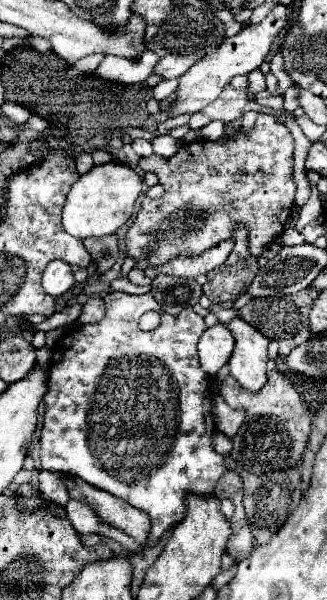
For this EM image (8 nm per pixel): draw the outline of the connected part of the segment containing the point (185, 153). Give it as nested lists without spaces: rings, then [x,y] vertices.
[[[259,113],[255,127],[249,133],[237,129],[231,135],[223,135],[217,141],[199,139],[181,149],[173,157],[141,157],[139,167],[145,171],[153,171],[159,177],[159,183],[165,187],[163,197],[149,199],[143,197],[141,209],[127,231],[125,237],[125,255],[135,259],[135,269],[145,271],[145,267],[159,267],[167,265],[179,257],[195,257],[203,251],[215,247],[225,239],[233,239],[233,231],[241,225],[247,229],[249,239],[249,253],[259,257],[263,247],[271,245],[285,229],[285,223],[291,215],[293,199],[297,193],[297,185],[293,179],[294,140],[289,129],[277,123],[271,115]]]

